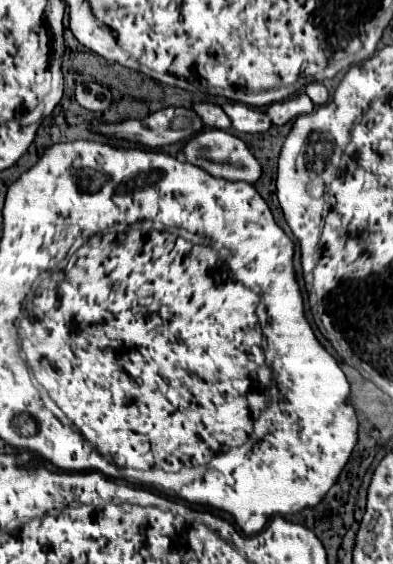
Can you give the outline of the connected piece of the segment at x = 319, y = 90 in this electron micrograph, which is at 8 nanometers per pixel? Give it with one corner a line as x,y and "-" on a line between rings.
311,83
311,85
307,85
307,95
311,97
311,101
315,105
323,105
329,99
329,91
327,91
327,87
323,83

